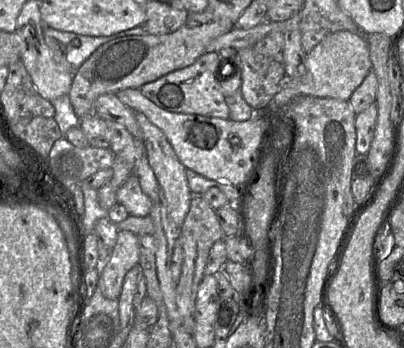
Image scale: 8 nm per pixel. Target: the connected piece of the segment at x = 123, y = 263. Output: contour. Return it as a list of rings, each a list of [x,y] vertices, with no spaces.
[[[121,230],[109,260],[100,265],[98,288],[107,299],[118,300],[126,274],[139,264],[139,236]]]

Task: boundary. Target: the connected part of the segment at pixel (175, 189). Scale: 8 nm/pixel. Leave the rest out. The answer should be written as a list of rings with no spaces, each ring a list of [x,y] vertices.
[[[134,113],[142,132],[142,141],[145,146],[148,163],[152,168],[166,199],[170,223],[173,229],[176,232],[179,232],[189,211],[191,199],[194,196],[187,182],[186,168],[179,161],[164,133],[151,123],[143,113]]]

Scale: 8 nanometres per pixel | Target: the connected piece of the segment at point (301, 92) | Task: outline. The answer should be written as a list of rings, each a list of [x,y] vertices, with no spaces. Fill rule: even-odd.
[[[341,30],[327,35],[312,51],[306,54],[307,73],[302,77],[289,77],[286,73],[281,88],[270,104],[285,108],[294,99],[312,95],[349,101],[372,69],[369,47],[363,33]]]

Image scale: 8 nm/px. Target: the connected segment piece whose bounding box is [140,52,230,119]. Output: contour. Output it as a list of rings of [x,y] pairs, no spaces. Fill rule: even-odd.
[[[207,52],[192,65],[146,83],[140,90],[147,99],[170,112],[229,119],[230,111],[219,83],[221,64],[222,58],[219,53]]]

